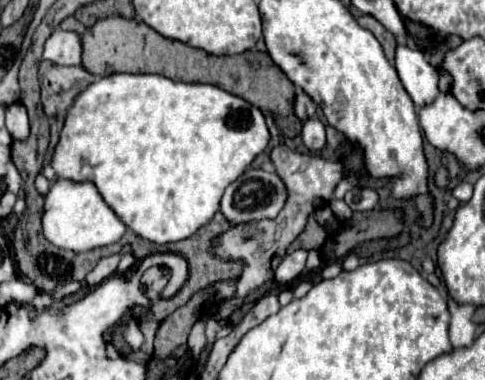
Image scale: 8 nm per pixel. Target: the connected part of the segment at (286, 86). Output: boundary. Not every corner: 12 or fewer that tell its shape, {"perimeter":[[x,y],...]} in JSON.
{"perimeter":[[121,16],[75,18],[81,66],[219,86],[289,138],[293,84],[259,52],[213,56]]}

